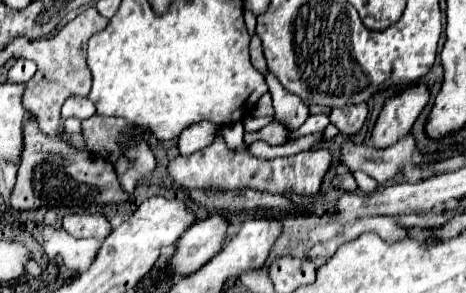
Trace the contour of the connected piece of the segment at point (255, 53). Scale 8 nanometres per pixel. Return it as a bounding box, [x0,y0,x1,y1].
[250,34,268,74]

